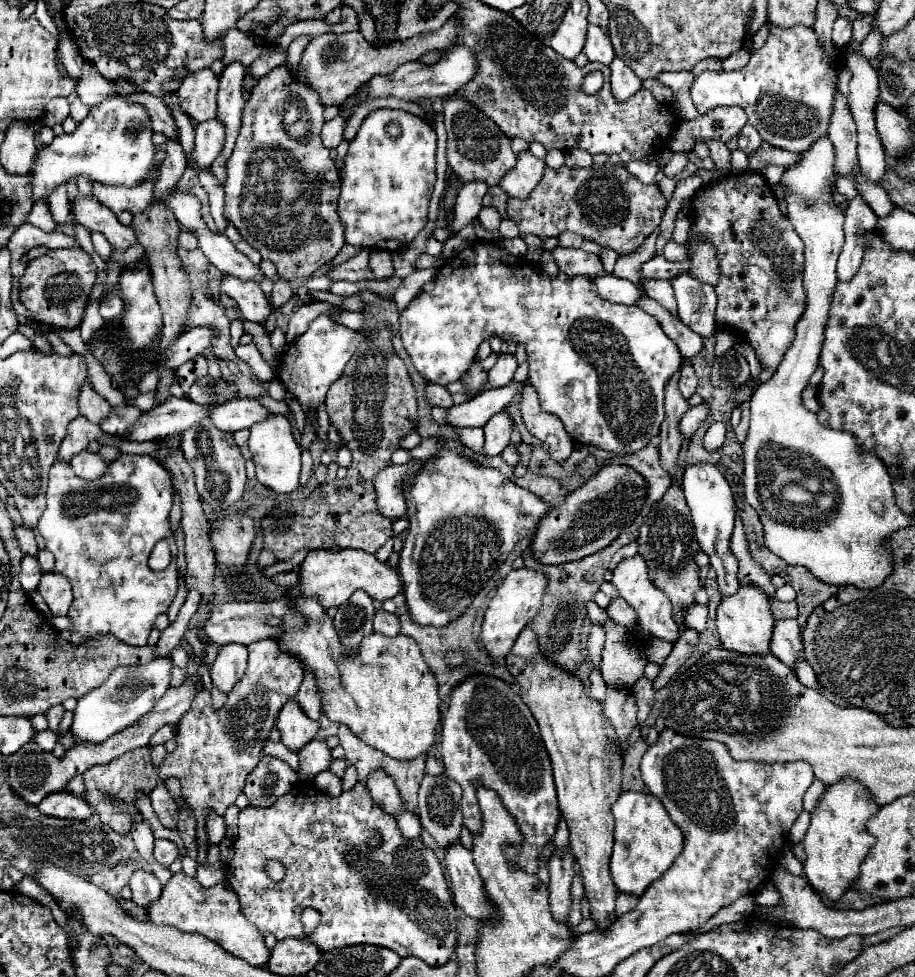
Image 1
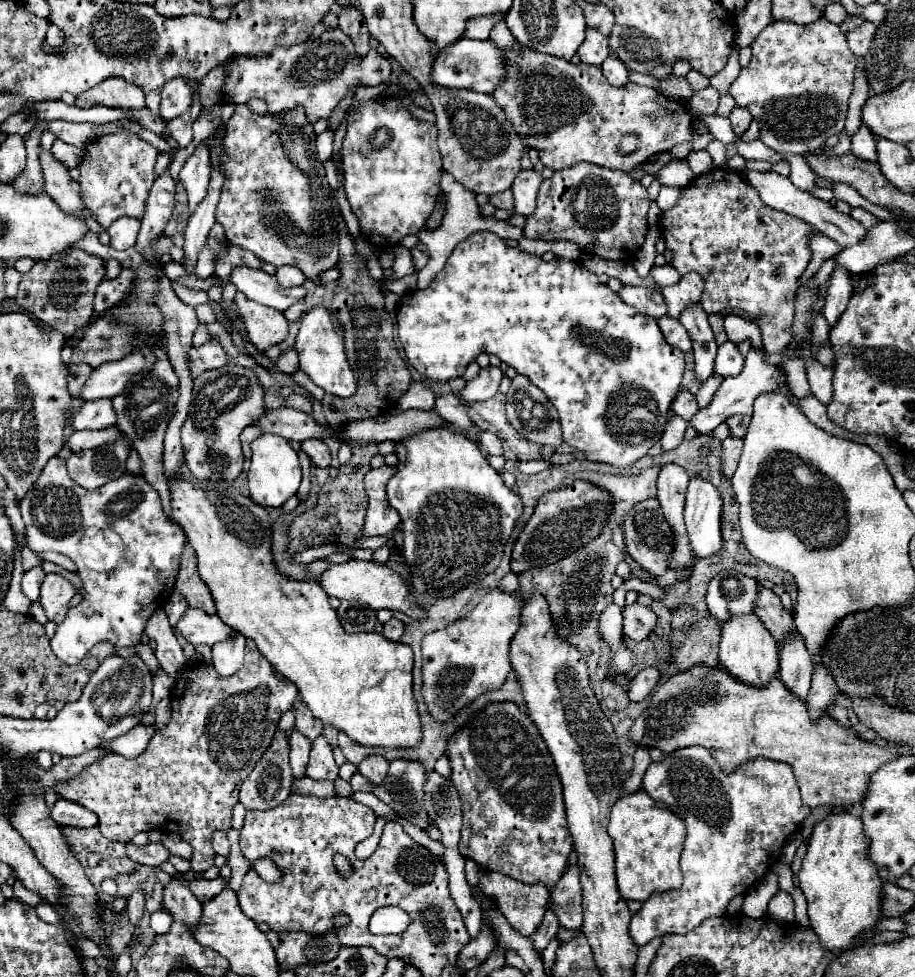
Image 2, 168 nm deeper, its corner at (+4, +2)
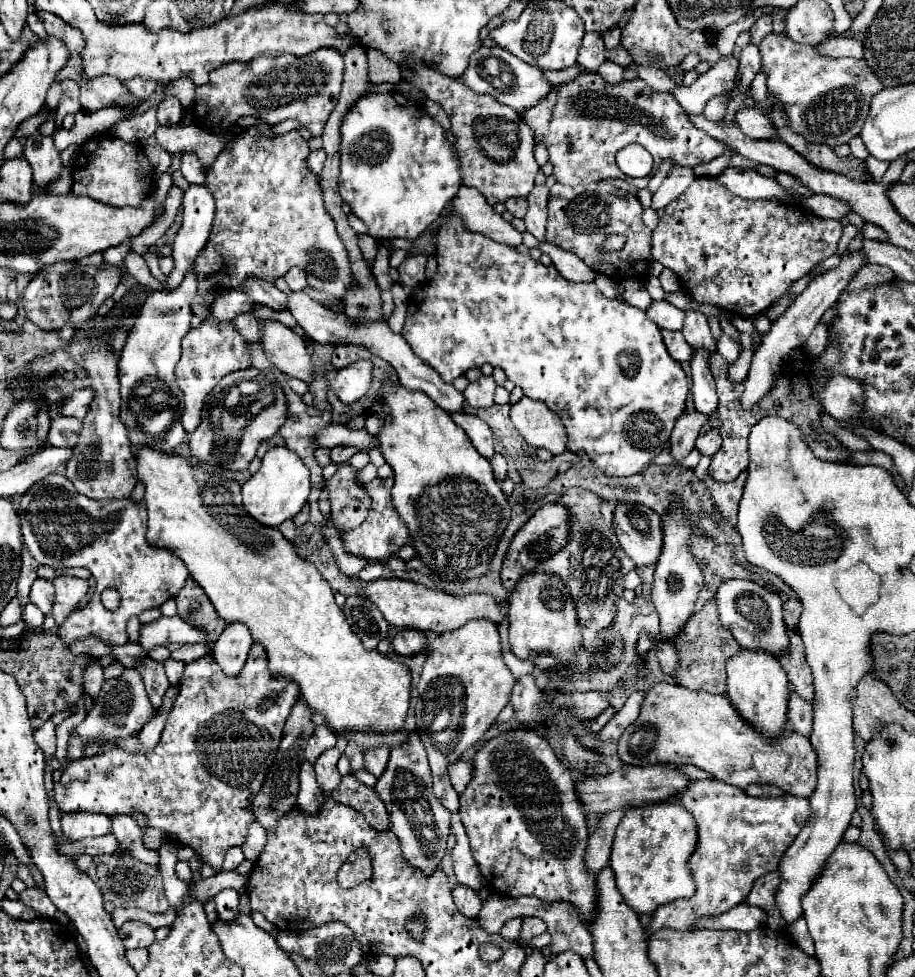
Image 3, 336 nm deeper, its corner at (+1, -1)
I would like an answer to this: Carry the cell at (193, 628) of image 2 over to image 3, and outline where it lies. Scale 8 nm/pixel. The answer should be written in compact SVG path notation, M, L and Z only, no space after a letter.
M178 615L174 617L160 617L150 625L142 625L140 641L144 649L152 649L156 645L170 645L170 643L206 643L206 633L202 629L192 629L190 623L182 621Z

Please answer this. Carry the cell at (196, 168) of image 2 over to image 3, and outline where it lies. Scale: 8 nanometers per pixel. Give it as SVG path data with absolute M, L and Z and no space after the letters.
M190 185L184 191L182 209L184 221L172 245L172 257L176 265L174 271L168 275L168 289L178 287L178 283L184 279L184 273L192 267L194 259L206 245L214 219L214 197L206 189L206 185Z

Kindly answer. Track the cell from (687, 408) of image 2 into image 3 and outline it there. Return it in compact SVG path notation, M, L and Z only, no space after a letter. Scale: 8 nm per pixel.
M686 411L684 417L676 421L670 435L670 451L676 461L680 461L680 457L686 457L694 449L694 441L700 435L700 427L706 421L708 417L704 417L704 413L698 411Z

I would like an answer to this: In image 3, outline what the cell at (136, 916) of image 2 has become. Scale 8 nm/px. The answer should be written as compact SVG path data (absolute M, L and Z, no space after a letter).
M126 921L118 929L118 935L122 937L126 949L150 947L154 943L154 929L150 925L146 925L144 921Z

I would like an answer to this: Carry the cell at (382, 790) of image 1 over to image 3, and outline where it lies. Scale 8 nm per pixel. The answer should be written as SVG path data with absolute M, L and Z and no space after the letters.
M378 747L372 751L364 753L364 767L368 773L380 777L384 773L389 760L390 749L388 747Z

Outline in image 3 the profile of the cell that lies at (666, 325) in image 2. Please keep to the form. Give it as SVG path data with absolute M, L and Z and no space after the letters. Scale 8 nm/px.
M664 329L664 331L662 331L662 339L664 339L664 345L666 345L668 353L670 353L676 361L684 363L684 361L690 361L690 359L692 359L692 353L694 353L694 351L690 349L690 345L686 343L686 339L682 337L680 331L668 331L668 329Z

